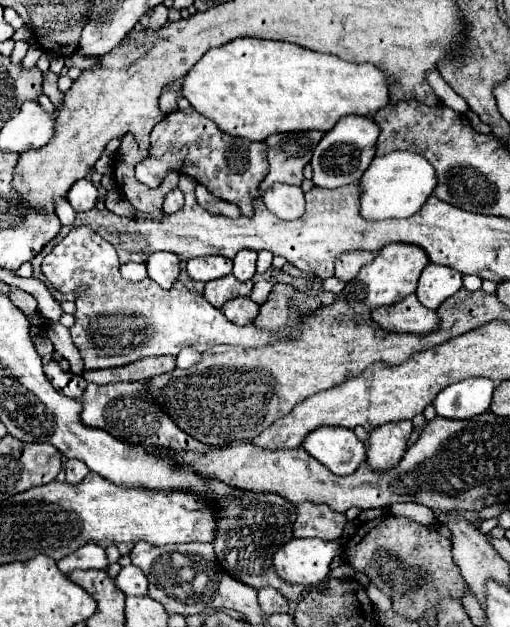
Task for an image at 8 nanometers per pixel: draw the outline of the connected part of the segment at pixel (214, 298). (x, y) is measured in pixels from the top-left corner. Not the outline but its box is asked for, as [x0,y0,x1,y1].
[205,274,253,308]

